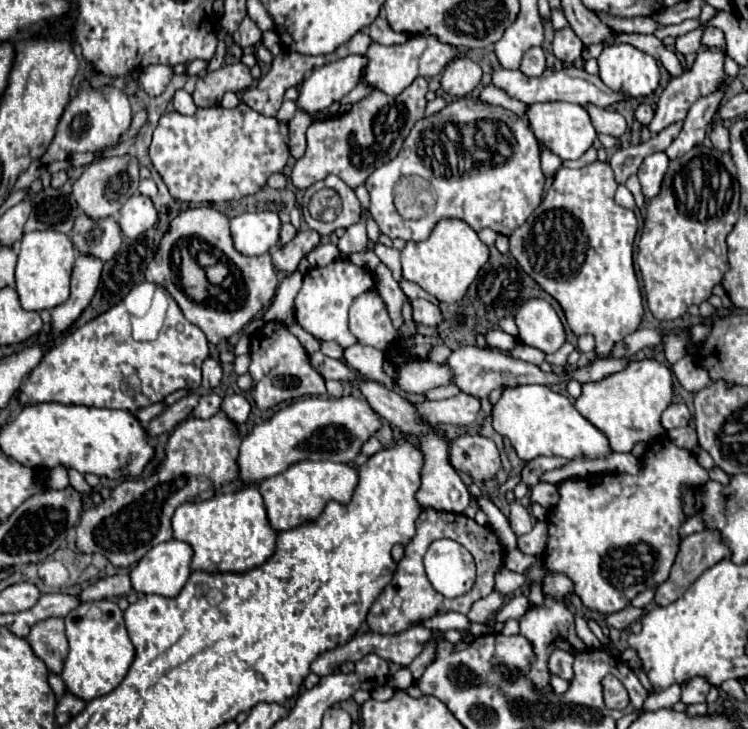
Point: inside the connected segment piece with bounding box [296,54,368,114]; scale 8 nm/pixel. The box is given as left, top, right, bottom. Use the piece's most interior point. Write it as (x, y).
(329, 83)

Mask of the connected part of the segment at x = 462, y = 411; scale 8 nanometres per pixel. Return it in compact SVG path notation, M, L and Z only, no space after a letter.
M460 392L458 396L448 398L448 400L418 402L416 408L430 424L466 426L476 420L476 416L480 412L480 400L472 398L470 394Z

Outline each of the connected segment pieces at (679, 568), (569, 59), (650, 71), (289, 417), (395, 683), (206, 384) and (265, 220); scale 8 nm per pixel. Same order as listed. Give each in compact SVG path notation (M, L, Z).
M702 530L684 538L680 542L676 562L672 564L672 574L668 576L668 582L662 582L658 586L654 602L658 606L672 604L704 570L718 564L728 554L730 550L722 544L718 532Z
M572 30L556 32L554 42L552 42L552 52L562 64L566 64L566 66L576 64L576 60L580 60L580 56L582 56L582 50L584 50L584 46L582 46L580 38L576 38L576 34L572 34Z
M630 44L606 46L596 58L600 80L628 96L628 100L652 94L658 88L660 70L652 56Z
M354 394L342 398L302 398L278 410L268 422L258 424L240 448L240 478L244 482L262 482L284 472L298 460L354 462L360 448L382 428L380 416L364 398Z
M400 668L398 672L392 674L392 678L388 678L388 686L394 690L408 690L412 684L414 684L414 678L408 668Z
M206 358L204 366L202 366L202 390L204 392L214 390L220 384L220 378L222 378L222 368L220 368L218 360Z
M244 212L230 220L230 232L238 252L260 256L278 244L280 218L276 212Z

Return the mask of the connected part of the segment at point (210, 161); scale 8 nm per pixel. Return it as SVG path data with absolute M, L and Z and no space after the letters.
M244 102L234 110L226 110L222 106L198 108L196 114L192 116L184 116L180 112L166 112L158 120L150 144L150 160L158 174L162 176L164 184L168 186L172 198L194 204L240 200L244 196L256 194L274 172L284 170L288 158L290 158L288 140L282 134L280 122L276 118L258 114Z

